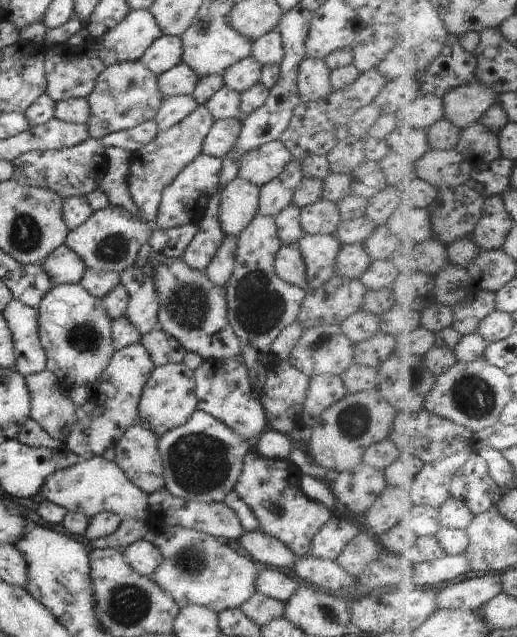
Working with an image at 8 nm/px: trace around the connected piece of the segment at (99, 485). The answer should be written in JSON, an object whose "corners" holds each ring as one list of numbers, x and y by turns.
{"corners":[[103,456,80,459,80,462,69,468,49,474,41,487,40,495,45,500,64,507,68,512,88,518,101,512,111,512,122,519,134,517,145,520,149,510,148,495,133,485,114,461,110,462]]}

